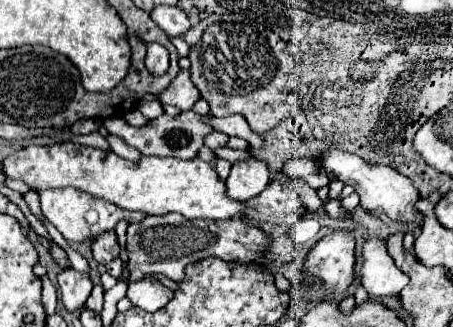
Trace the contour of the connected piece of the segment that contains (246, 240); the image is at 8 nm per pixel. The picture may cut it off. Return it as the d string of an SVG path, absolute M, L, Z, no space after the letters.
M180 214L146 216L136 224L128 224L126 252L130 258L130 280L140 282L148 274L170 274L170 280L182 282L186 266L208 256L240 264L262 262L260 254L268 248L268 244L270 240L266 234L244 220L186 220Z

